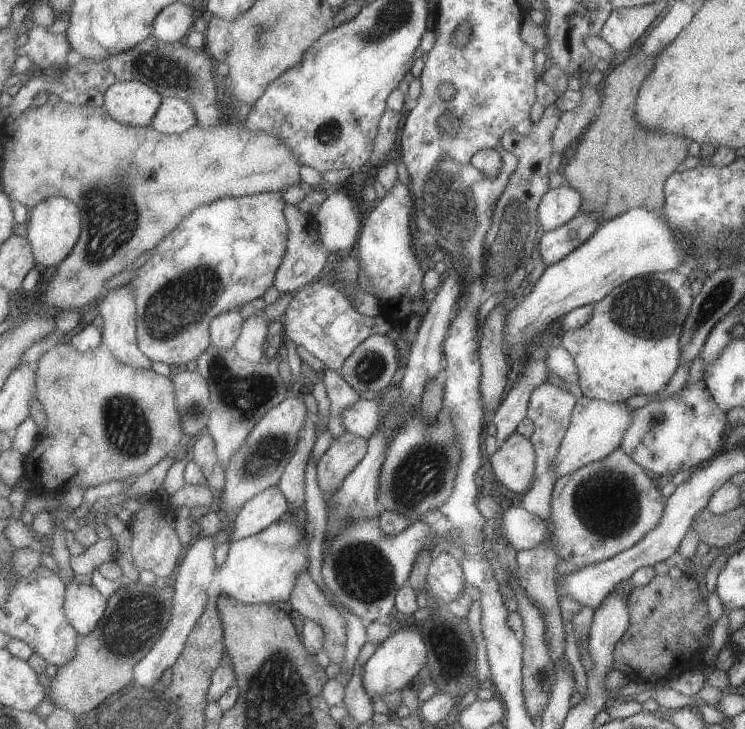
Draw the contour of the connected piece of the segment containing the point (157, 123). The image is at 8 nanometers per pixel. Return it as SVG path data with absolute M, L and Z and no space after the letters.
M166 98L152 125L163 134L181 134L197 125L197 114L187 100Z

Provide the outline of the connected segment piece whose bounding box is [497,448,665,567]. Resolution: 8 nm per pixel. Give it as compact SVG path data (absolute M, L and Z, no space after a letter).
M620 448L602 458L583 465L569 474L557 477L551 491L551 524L541 522L538 516L521 506L507 507L502 511L502 526L497 532L503 533L505 542L517 551L539 547L540 542L551 544L561 561L582 566L595 564L637 544L649 530L659 526L663 518L665 497L660 489L651 483L652 476L635 464Z

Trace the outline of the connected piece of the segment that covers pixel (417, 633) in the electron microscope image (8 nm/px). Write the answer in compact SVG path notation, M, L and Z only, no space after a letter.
M415 625L399 628L379 643L362 666L362 685L372 701L381 700L383 694L400 692L406 684L415 680L419 670L426 666L426 652L420 628Z

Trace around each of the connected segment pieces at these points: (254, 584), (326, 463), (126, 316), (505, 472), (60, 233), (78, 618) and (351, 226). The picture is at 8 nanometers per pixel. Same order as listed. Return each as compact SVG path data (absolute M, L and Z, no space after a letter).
M292 512L291 520L276 522L239 542L230 541L225 561L218 567L215 594L224 594L243 604L290 601L293 590L297 588L297 578L308 570L311 560L307 526L304 524L301 530L296 523Z
M347 431L333 440L318 464L318 479L326 497L337 492L345 477L360 464L368 450L367 440Z
M127 284L121 288L115 288L105 293L105 296L98 302L99 314L104 320L103 345L109 346L125 365L137 369L153 369L154 361L146 354L143 354L138 343L138 306L135 302L135 294L132 287Z
M513 433L490 456L495 480L520 497L533 484L535 454L530 438Z
M51 197L32 210L28 222L27 236L31 241L36 262L42 268L56 268L72 252L82 233L85 215L76 202L65 197Z
M75 574L66 585L66 614L69 622L81 636L93 634L105 616L108 598L92 583L81 582Z
M346 190L331 193L315 217L321 240L327 250L337 254L339 250L353 250L360 231L359 214L355 202Z

